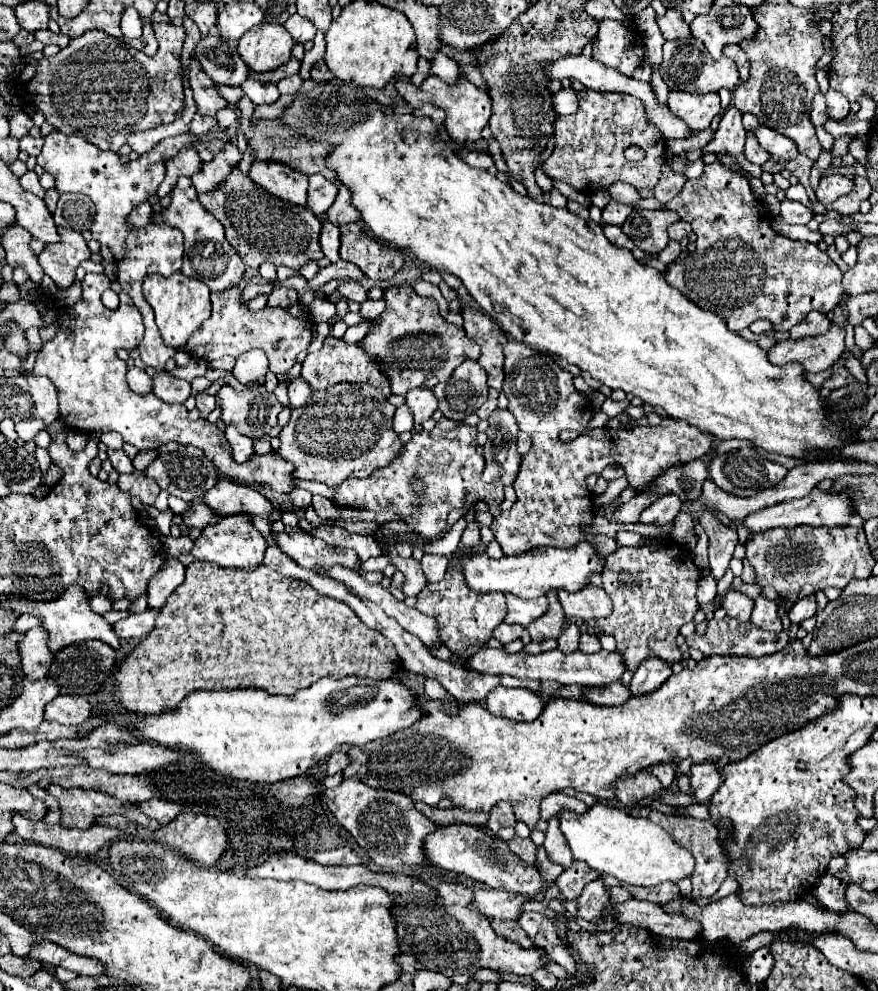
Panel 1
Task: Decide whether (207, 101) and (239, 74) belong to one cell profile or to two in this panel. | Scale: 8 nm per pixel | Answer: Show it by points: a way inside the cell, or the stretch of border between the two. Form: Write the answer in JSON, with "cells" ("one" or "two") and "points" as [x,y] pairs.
{"cells":"two","points":[[193,53],[196,55],[196,58],[199,58],[200,64],[202,65],[202,70],[216,84]]}

